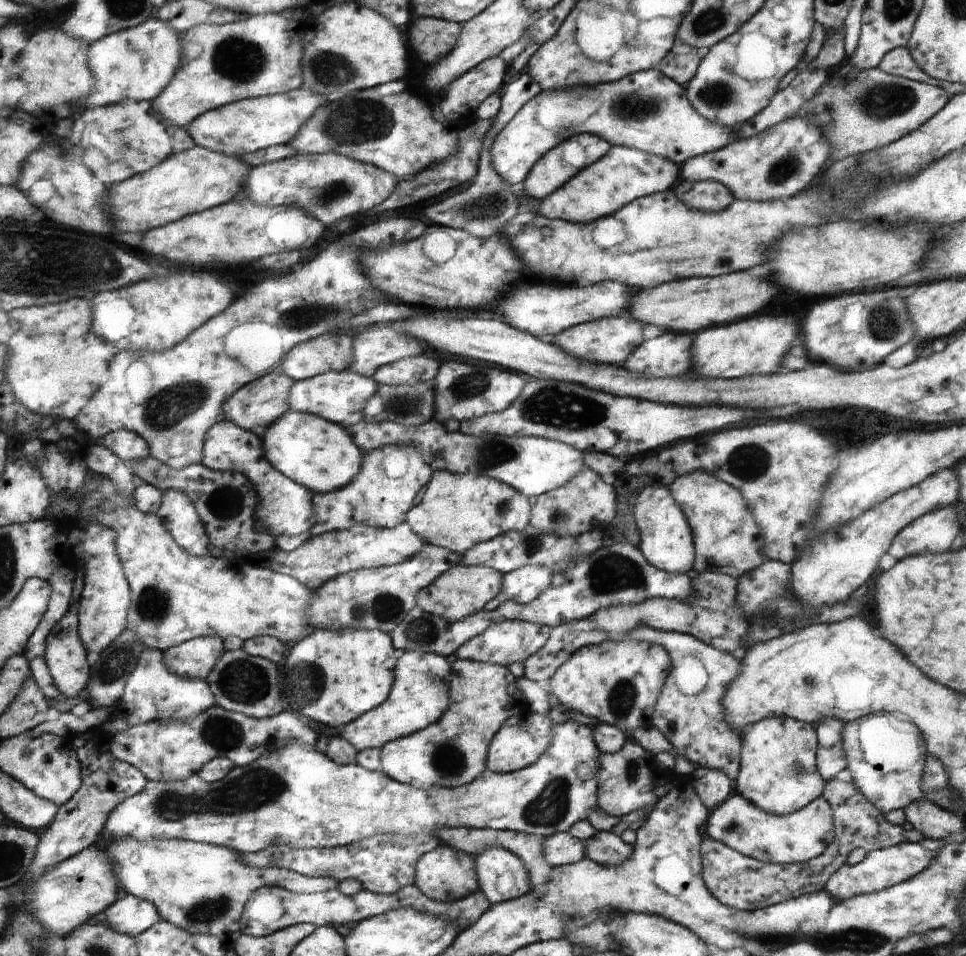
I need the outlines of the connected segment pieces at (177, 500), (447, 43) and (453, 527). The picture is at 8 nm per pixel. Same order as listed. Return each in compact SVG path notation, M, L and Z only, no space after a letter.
M172 488L164 492L160 518L188 552L198 558L208 558L208 554L212 554L208 542L210 536L192 498L183 489Z
M416 16L408 26L408 36L418 58L431 67L452 52L459 39L459 28L462 28L462 24Z
M434 471L418 502L408 511L406 523L430 545L462 555L475 544L495 539L511 530L524 530L528 520L531 520L528 496L506 482L484 475Z

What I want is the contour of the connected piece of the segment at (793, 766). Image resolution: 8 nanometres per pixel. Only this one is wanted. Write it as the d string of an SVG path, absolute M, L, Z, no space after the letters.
M771 716L751 724L742 736L742 766L736 778L737 792L763 808L764 812L786 816L818 799L826 782L818 768L819 739L816 728L785 716Z

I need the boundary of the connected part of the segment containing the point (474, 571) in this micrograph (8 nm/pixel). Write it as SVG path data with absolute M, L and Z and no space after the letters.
M458 564L450 571L440 575L434 583L424 587L418 594L417 605L426 612L443 617L447 621L456 622L468 619L468 616L475 615L482 611L486 602L492 598L500 597L504 588L504 574L498 570L482 565Z

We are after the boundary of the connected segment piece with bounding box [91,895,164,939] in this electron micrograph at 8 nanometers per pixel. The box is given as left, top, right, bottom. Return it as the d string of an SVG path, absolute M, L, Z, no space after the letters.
M122 896L116 904L113 904L106 912L92 918L92 924L106 922L116 932L124 932L128 936L138 939L143 932L151 930L155 924L164 919L160 914L160 908L150 900L138 898L138 896Z

